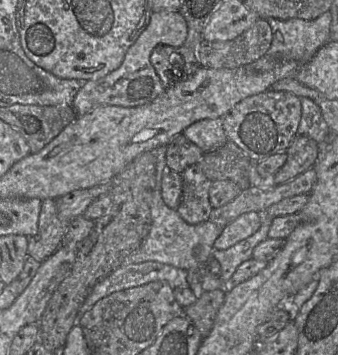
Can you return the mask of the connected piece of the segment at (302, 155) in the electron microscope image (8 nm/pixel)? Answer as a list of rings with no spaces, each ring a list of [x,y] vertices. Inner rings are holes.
[[[296,135],[286,152],[286,163],[274,175],[276,184],[286,183],[314,167],[322,154],[322,146],[309,137]]]

